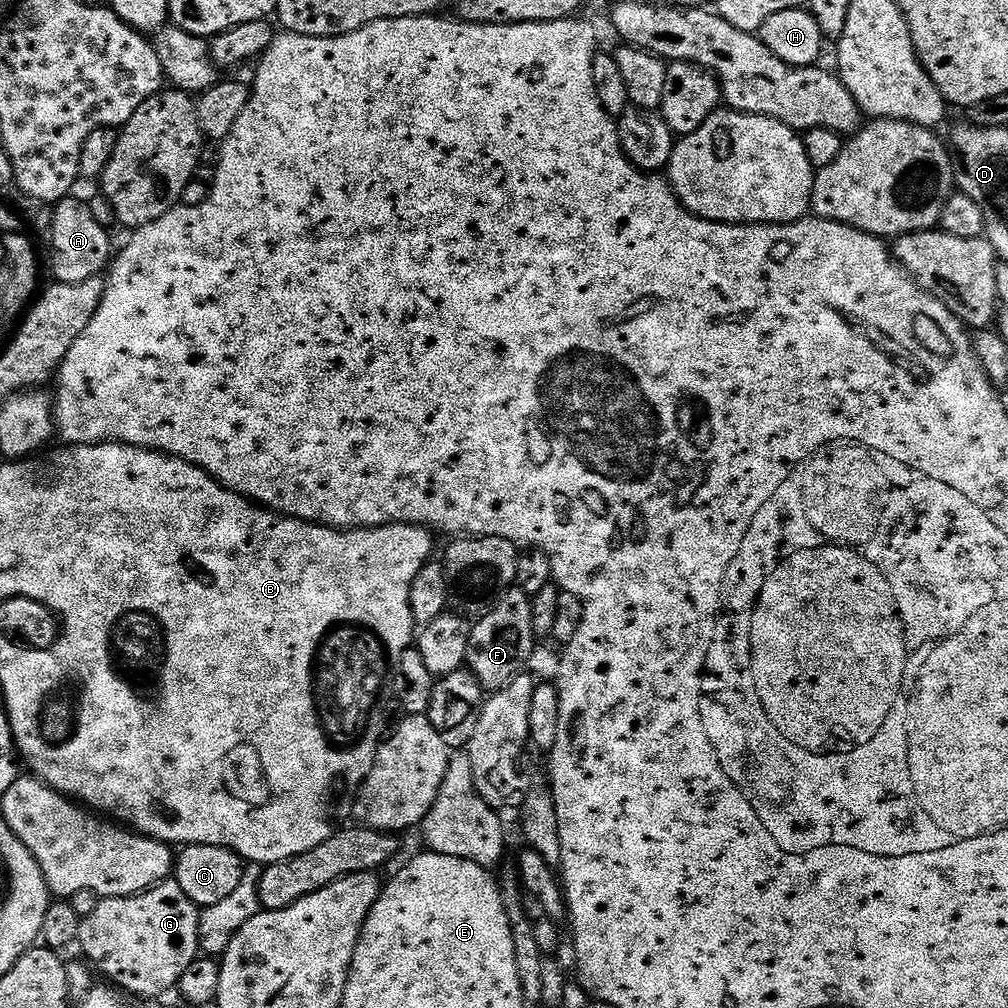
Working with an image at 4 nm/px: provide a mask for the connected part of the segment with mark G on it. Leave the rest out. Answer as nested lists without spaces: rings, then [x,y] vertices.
[[[169,878],[138,896],[101,899],[94,914],[81,919],[78,948],[85,952],[87,963],[99,975],[101,972],[106,979],[113,980],[108,982],[117,989],[125,988],[130,995],[139,998],[160,998],[165,995],[163,992],[172,992],[177,987],[183,971],[201,955],[198,942],[200,914],[201,909],[182,894],[182,886],[178,886],[174,878]]]

